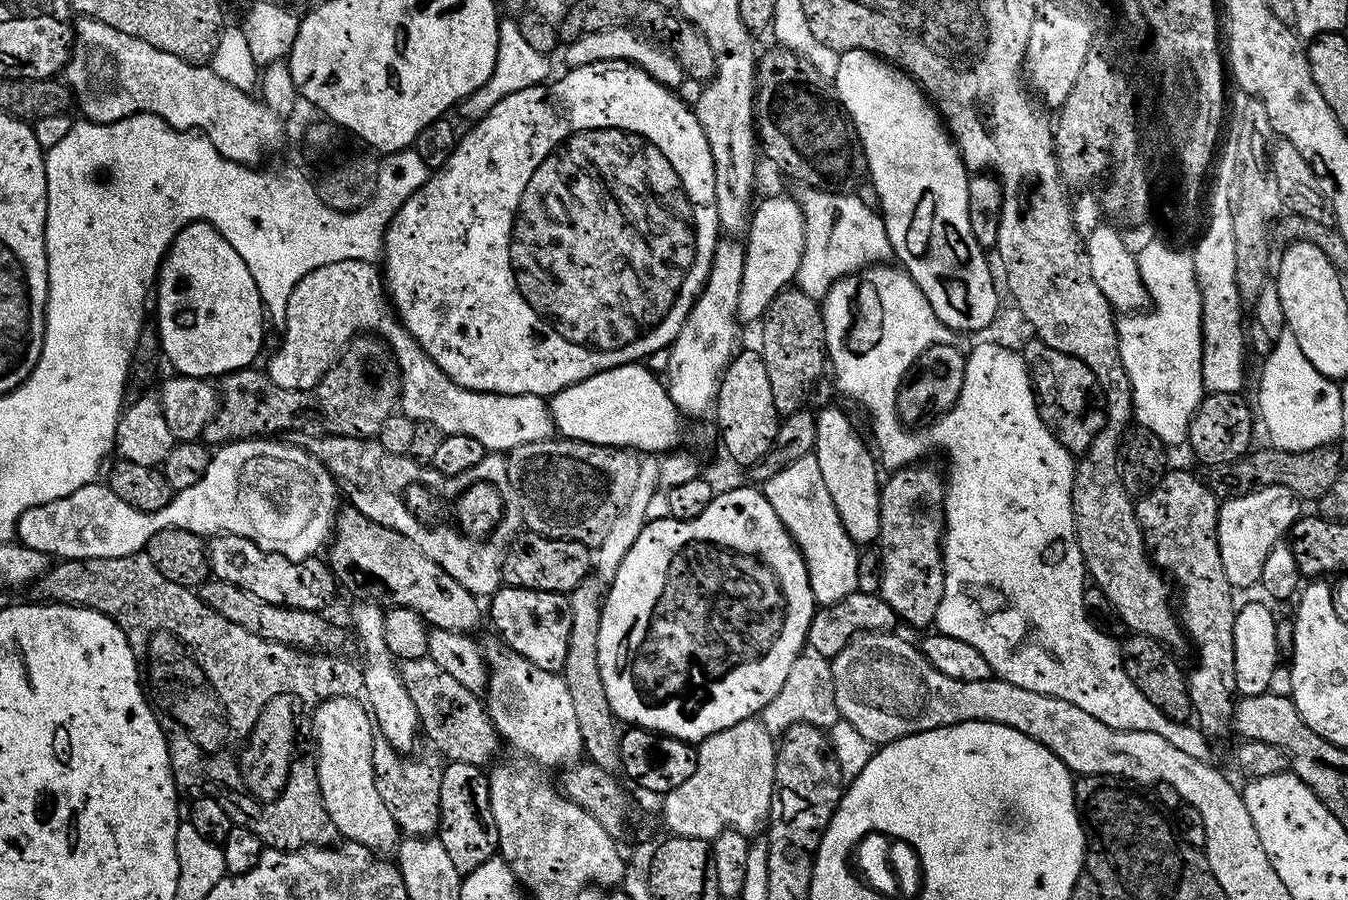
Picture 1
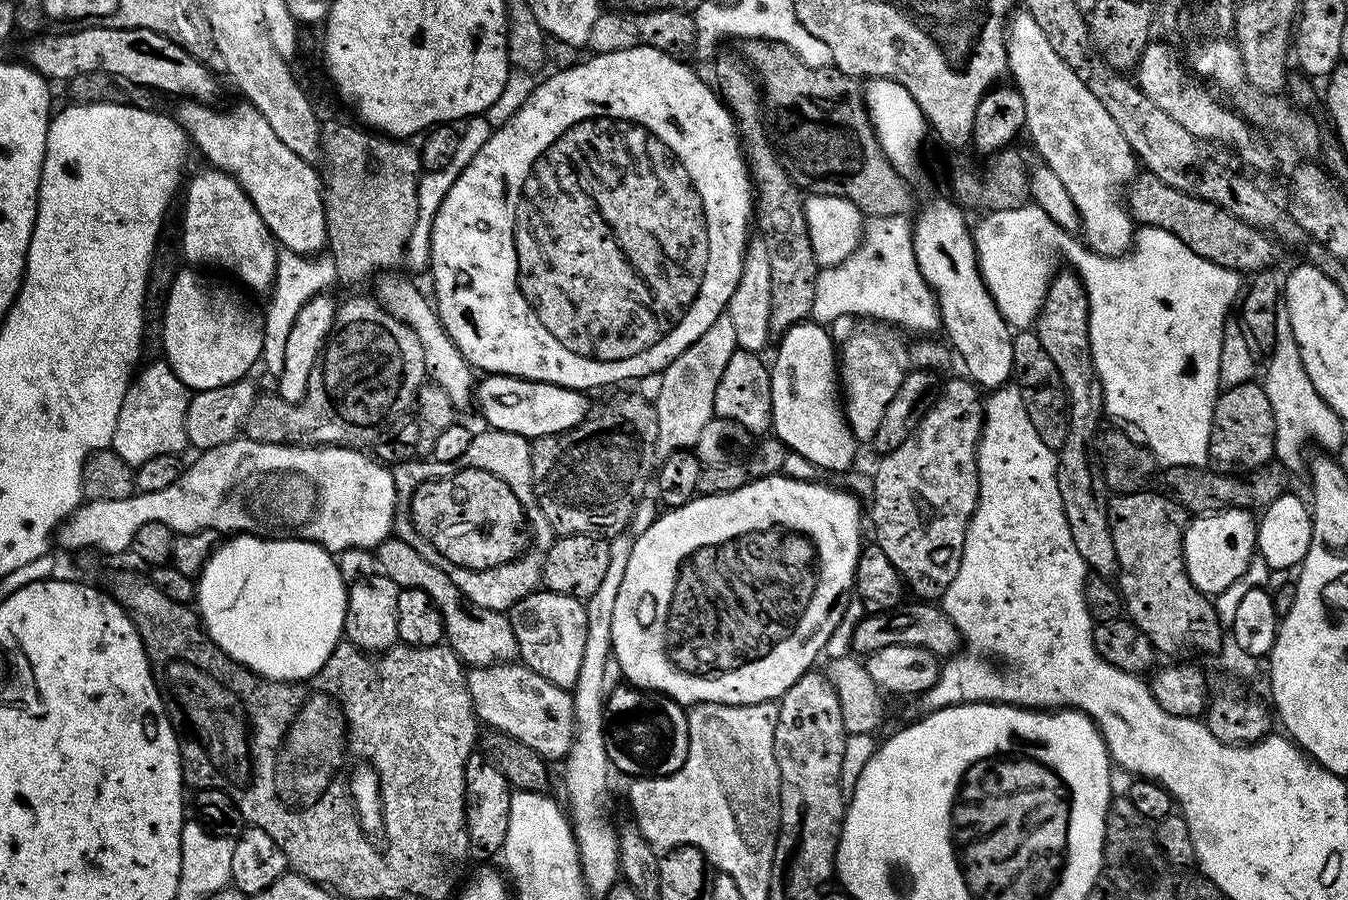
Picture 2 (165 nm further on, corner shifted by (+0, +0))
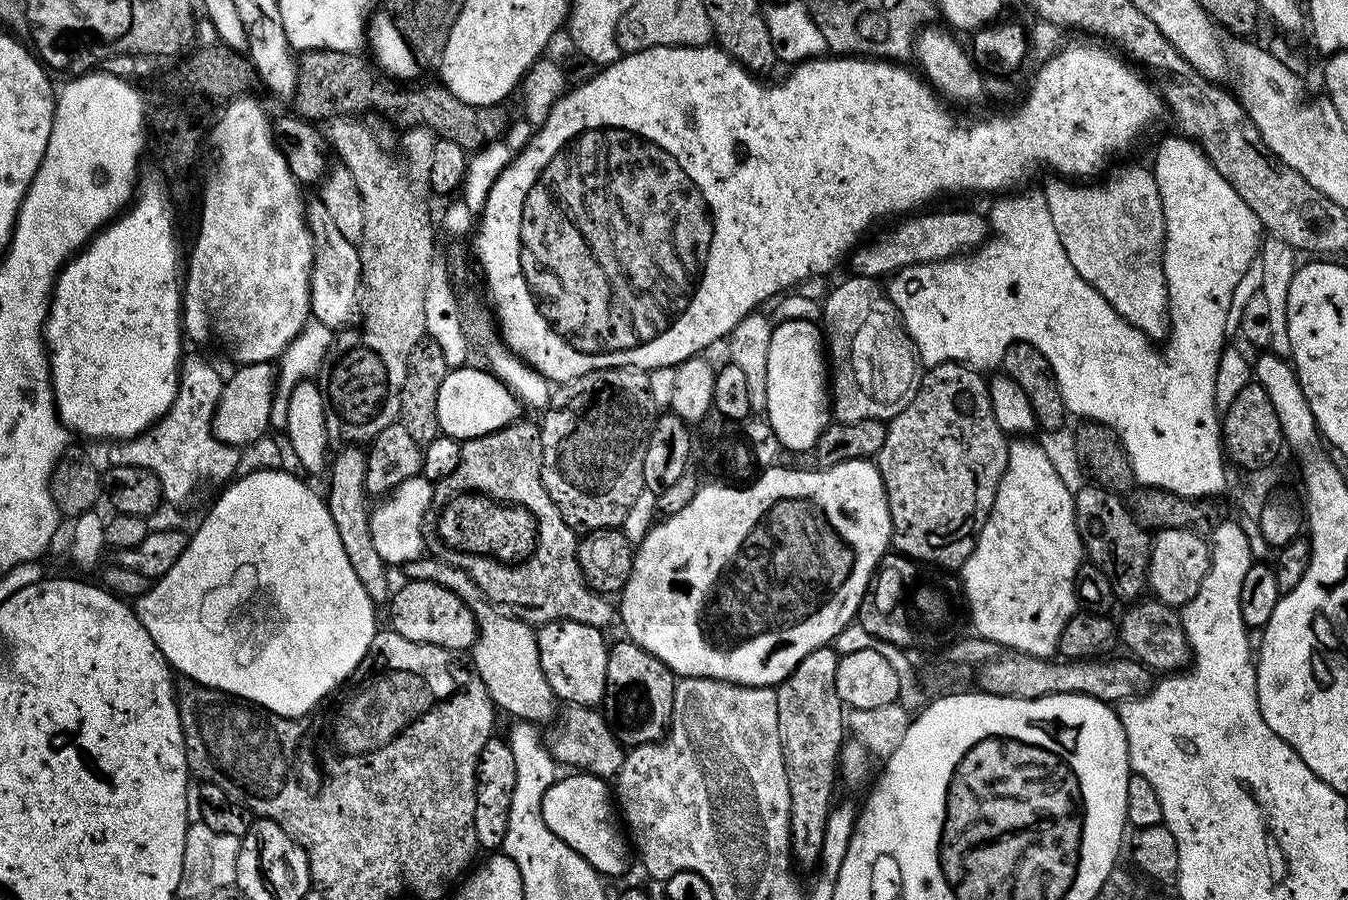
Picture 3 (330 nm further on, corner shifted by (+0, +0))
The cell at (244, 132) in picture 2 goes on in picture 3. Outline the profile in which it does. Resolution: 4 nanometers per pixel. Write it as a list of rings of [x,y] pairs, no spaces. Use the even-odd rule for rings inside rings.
[[[319,198],[307,201],[306,215],[308,229],[312,235],[312,273],[310,274],[310,290],[312,291],[311,315],[321,320],[328,328],[343,329],[351,325],[352,315],[358,312],[358,297],[362,292],[360,282],[360,249],[342,238],[337,224],[330,218],[326,206],[322,206]]]

